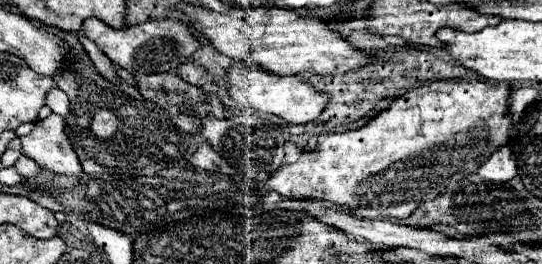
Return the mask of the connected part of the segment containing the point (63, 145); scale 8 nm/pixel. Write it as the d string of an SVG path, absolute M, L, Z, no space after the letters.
M49 115L43 121L35 121L35 127L29 135L21 137L21 145L23 145L23 155L31 157L39 167L43 169L51 169L55 173L61 175L81 175L81 163L65 135L65 121L61 115Z

